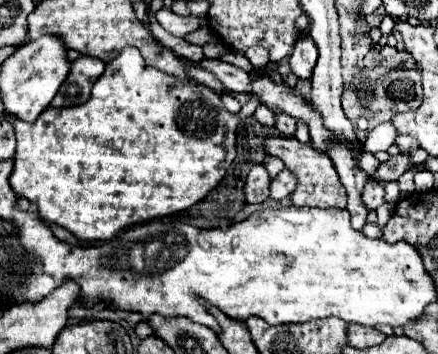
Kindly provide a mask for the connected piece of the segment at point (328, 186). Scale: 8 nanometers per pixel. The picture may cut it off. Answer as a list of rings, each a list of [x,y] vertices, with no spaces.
[[[268,136],[264,140],[264,150],[270,156],[280,158],[286,168],[290,168],[296,176],[296,190],[290,194],[294,206],[310,206],[310,208],[346,208],[346,190],[342,190],[342,182],[334,170],[334,164],[326,154],[316,152],[310,144],[300,144],[296,138]]]

